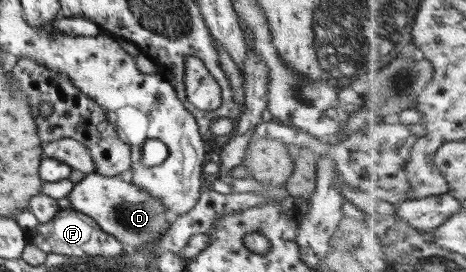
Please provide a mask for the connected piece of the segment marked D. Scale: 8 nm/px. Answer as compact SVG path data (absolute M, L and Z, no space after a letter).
M94 173L86 174L78 183L72 185L72 190L68 193L67 198L70 202L69 208L93 219L104 233L112 235L122 244L124 252L147 248L157 242L157 239L168 229L171 219L171 214L162 206L162 202L158 198L152 198L148 192L130 184L126 175L106 177Z

